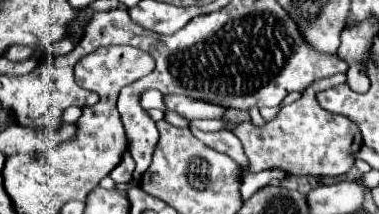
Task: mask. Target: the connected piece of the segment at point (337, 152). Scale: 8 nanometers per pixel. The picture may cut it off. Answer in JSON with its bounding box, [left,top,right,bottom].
[190,74,362,178]

